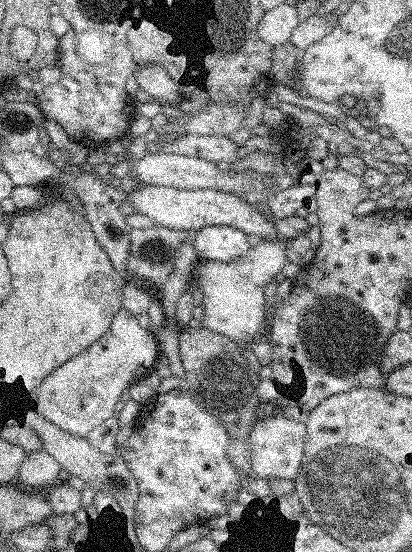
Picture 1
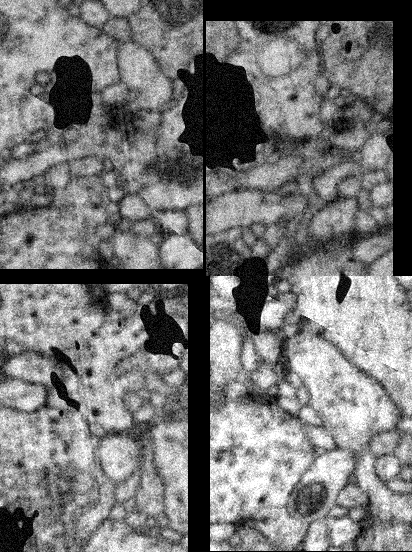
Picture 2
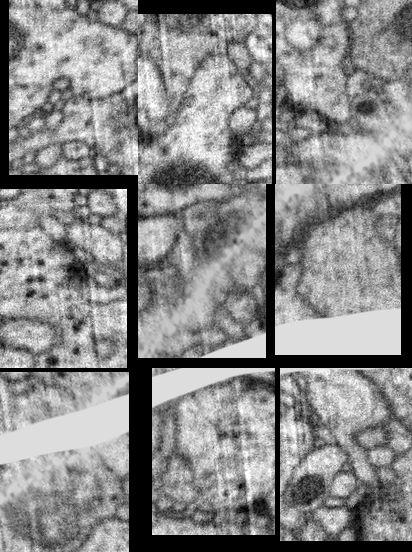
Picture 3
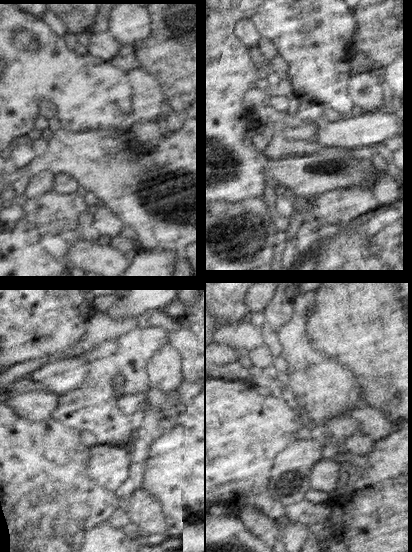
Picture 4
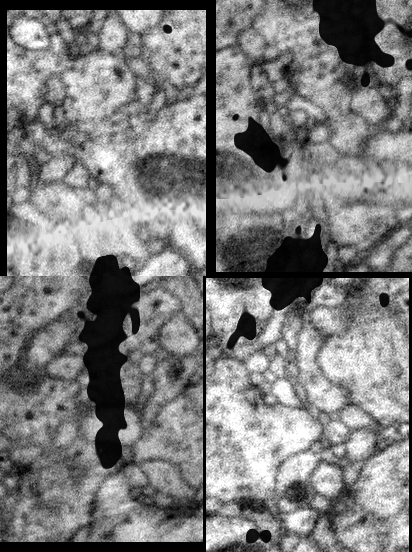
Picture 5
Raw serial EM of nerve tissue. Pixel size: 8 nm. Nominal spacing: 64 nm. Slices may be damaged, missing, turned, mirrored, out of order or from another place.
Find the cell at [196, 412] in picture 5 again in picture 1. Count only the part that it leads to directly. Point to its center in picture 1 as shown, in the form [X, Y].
[176, 457]

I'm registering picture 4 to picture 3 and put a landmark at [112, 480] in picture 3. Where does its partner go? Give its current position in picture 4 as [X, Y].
[105, 492]

